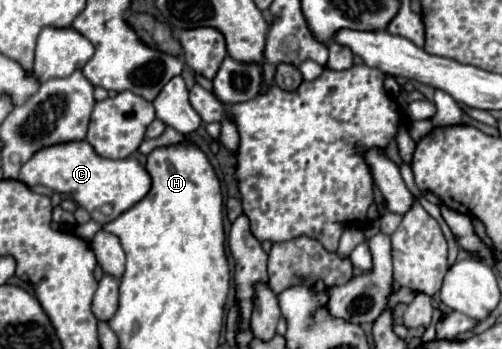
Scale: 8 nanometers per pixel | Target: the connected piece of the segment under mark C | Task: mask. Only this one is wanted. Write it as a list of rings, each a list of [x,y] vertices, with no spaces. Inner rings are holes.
[[[88,141],[56,143],[56,147],[44,147],[44,151],[36,151],[36,155],[24,163],[20,181],[28,187],[46,185],[52,191],[68,195],[100,225],[116,219],[150,191],[150,175],[146,173],[144,165],[140,165],[136,159],[104,159],[96,155],[94,147]],[[104,205],[110,205],[108,215],[102,213]]]

